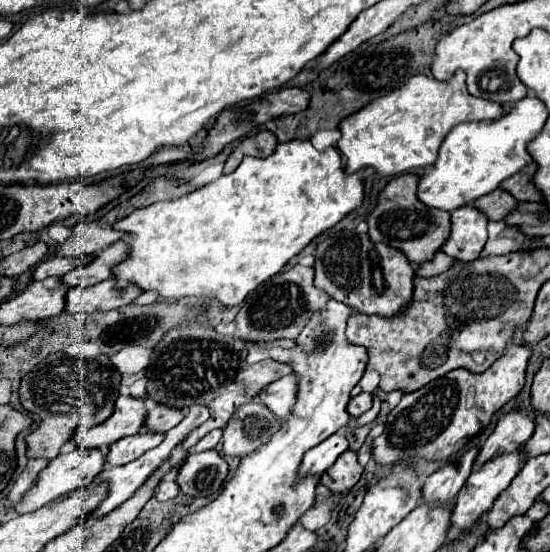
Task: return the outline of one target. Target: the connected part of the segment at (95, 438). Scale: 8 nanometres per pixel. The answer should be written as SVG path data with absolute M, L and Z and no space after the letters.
M119 397L115 401L115 409L109 419L95 427L77 427L73 431L73 439L69 445L77 449L101 449L109 447L111 443L135 435L145 419L145 399L133 399L133 397Z

